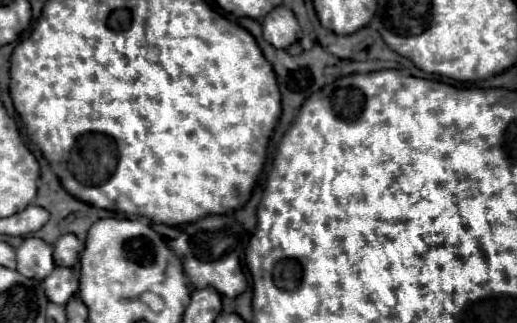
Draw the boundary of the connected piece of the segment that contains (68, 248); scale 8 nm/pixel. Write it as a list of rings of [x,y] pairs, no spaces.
[[[72,233],[62,235],[54,243],[54,263],[62,265],[62,267],[72,267],[78,261],[80,251],[82,251],[82,245],[76,239],[76,235],[72,235]]]

